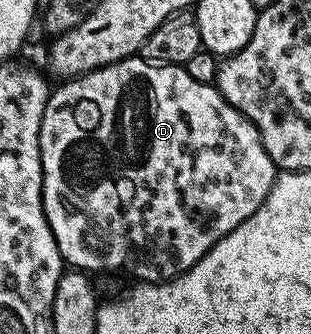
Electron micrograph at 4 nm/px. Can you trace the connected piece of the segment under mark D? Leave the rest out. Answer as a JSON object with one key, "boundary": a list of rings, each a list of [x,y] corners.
{"boundary":[[[142,56],[123,58],[99,70],[91,70],[80,74],[78,78],[64,81],[50,91],[45,112],[41,120],[39,133],[39,151],[41,152],[41,168],[43,169],[43,211],[47,217],[49,228],[57,240],[57,248],[61,252],[64,263],[68,267],[84,272],[91,270],[124,270],[132,274],[135,280],[143,284],[168,282],[169,279],[183,274],[197,260],[201,260],[237,224],[249,220],[257,208],[269,196],[277,177],[277,167],[265,152],[261,144],[261,136],[257,128],[240,110],[235,110],[223,98],[223,93],[212,83],[193,80],[183,66],[168,66],[147,61]]]}

